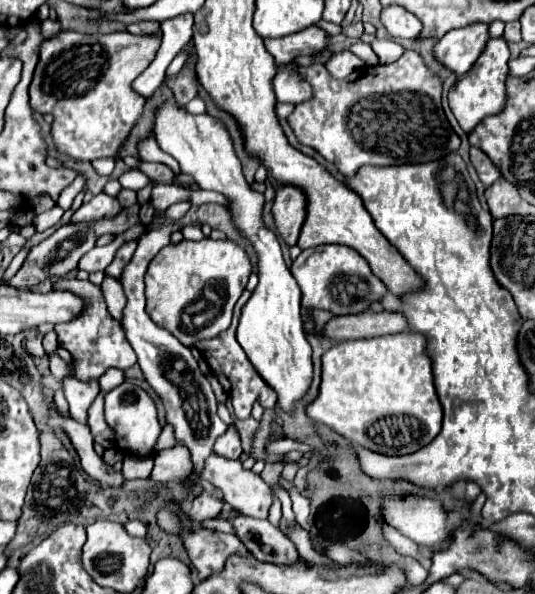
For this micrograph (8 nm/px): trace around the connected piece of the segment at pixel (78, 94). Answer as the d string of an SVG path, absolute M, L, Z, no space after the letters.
M61 32L41 44L39 64L29 86L29 106L53 114L53 140L61 154L79 160L115 156L129 130L141 116L145 98L133 92L131 82L153 62L161 36L75 34Z

